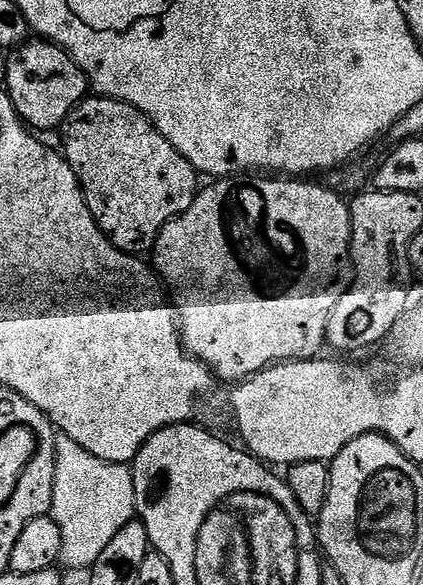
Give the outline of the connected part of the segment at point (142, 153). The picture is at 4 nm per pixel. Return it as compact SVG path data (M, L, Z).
M89 96L72 111L72 115L68 118L62 133L64 133L64 146L62 145L63 156L70 164L70 168L74 168L74 176L78 176L80 187L84 190L84 199L94 216L94 220L98 224L98 228L122 252L140 256L145 253L143 250L151 251L156 245L156 241L160 235L160 229L170 220L177 218L182 212L186 212L186 208L190 208L190 204L194 204L198 193L198 185L196 186L196 178L198 179L197 170L157 132L156 125L146 115L135 110L130 104L103 96Z

